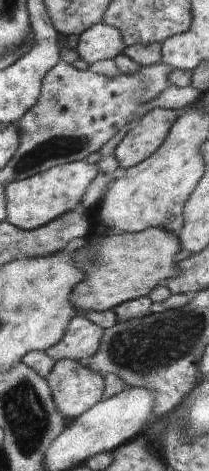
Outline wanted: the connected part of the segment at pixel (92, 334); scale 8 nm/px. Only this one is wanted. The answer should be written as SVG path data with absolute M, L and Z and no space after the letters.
M86 315L75 316L67 330L67 334L57 345L44 351L56 362L61 359L75 359L80 363L89 364L98 352L105 328L91 322Z

